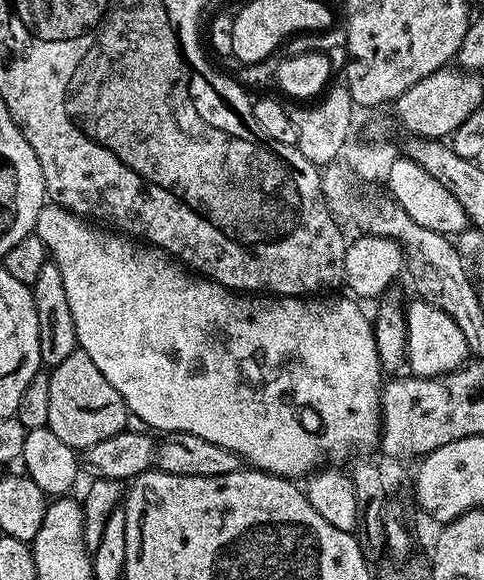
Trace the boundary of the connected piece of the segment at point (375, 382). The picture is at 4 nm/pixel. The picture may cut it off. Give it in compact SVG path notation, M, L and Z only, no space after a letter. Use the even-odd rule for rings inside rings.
M46 204L37 217L35 233L43 240L43 244L49 249L51 260L63 275L63 288L67 288L67 304L71 304L71 316L75 320L79 349L91 356L95 368L99 368L99 372L107 376L111 388L115 388L115 392L123 396L125 407L130 414L139 416L139 420L147 420L150 431L161 430L160 432L200 436L203 440L211 440L211 444L219 444L219 448L235 452L254 470L264 470L266 474L290 480L301 480L314 473L324 463L321 462L324 458L341 458L348 450L378 445L383 429L383 371L377 341L373 335L373 324L370 315L361 311L360 301L349 296L258 296L253 292L229 290L218 282L190 272L182 263L174 260L165 251L158 250L156 246L138 244L132 237L98 228L92 221L75 215L62 206Z

